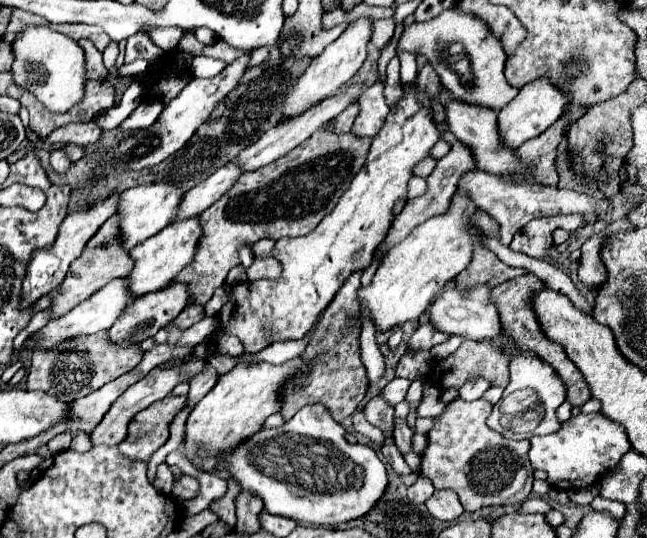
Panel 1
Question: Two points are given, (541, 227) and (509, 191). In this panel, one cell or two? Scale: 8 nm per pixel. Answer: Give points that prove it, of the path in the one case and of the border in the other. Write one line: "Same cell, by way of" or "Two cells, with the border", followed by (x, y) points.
Two cells, with the border (510, 246), (512, 239), (518, 235), (519, 230), (526, 223), (534, 219), (559, 214), (583, 214)

